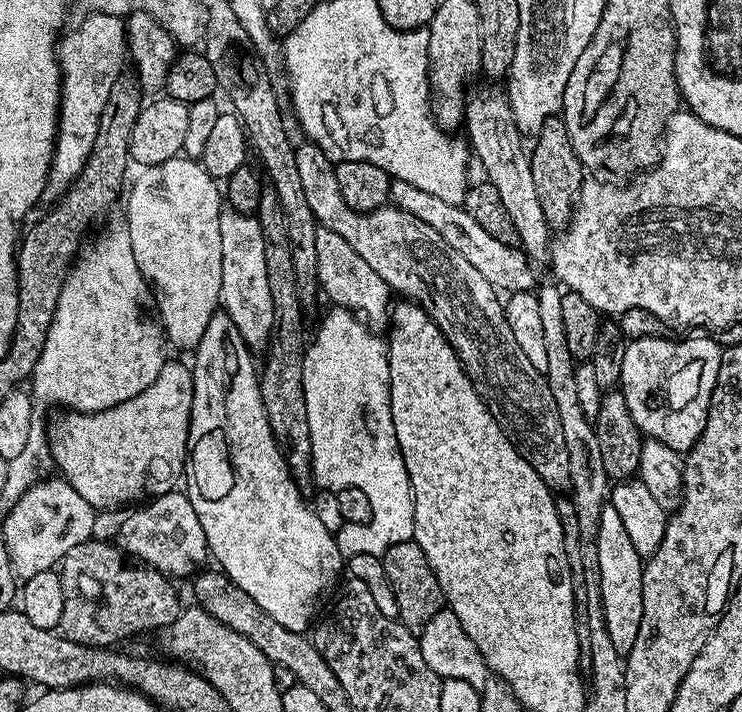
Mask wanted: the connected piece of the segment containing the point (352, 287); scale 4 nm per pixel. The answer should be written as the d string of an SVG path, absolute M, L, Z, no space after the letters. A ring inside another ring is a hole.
M322 228L318 230L318 274L319 287L332 299L331 303L337 308L349 308L357 316L363 318L373 332L380 334L389 327L390 305L394 296L388 284L374 274L374 269L358 255L358 250L346 242L334 230Z

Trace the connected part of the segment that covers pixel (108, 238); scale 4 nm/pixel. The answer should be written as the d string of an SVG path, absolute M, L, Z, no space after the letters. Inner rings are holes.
M109 219L91 240L92 245L88 244L76 256L69 270L58 298L57 312L46 338L45 349L30 377L31 395L39 403L41 400L44 404L60 404L56 406L74 412L101 412L110 406L127 404L135 396L145 395L166 363L166 344L161 329L155 323L152 325L150 321L144 320L140 313L146 281L134 262L127 223L123 219Z

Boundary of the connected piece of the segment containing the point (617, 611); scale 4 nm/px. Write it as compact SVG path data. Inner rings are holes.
M609 502L604 505L599 521L598 561L601 571L601 604L602 610L605 611L606 629L618 654L624 658L634 646L634 638L638 638L638 626L642 626L644 560L630 542L621 516Z

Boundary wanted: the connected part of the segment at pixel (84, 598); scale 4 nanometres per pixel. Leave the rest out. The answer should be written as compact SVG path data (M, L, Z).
M99 538L87 540L82 542L82 546L74 546L74 550L67 552L59 565L64 601L58 632L67 640L90 644L93 648L116 646L119 645L119 640L128 640L139 632L155 633L157 630L163 630L180 616L182 603L180 604L180 596L172 585L175 583L157 568L149 568L139 562L129 562L125 553L115 543L112 544L107 544Z

